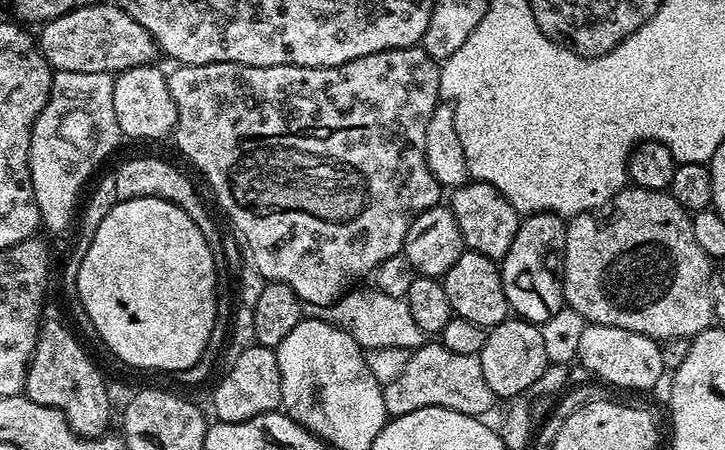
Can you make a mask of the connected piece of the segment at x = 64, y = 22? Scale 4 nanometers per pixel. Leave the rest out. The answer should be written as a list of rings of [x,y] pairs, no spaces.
[[[93,2],[90,6],[76,8],[72,12],[47,21],[39,29],[38,43],[41,54],[56,72],[119,74],[127,68],[139,67],[142,60],[136,56],[108,56],[108,40],[112,44],[120,44],[123,40],[130,39],[132,35],[137,35],[137,32],[136,23],[115,2],[108,4]]]

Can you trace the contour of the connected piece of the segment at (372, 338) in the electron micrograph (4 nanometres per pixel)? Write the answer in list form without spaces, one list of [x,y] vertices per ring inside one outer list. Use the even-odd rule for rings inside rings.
[[[349,291],[335,304],[321,308],[314,303],[303,303],[303,319],[324,320],[350,332],[357,344],[365,351],[398,348],[415,350],[427,343],[428,336],[410,315],[407,299],[379,297],[380,308],[371,298],[360,292]]]

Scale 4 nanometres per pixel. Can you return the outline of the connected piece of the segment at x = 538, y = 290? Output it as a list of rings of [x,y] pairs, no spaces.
[[[554,212],[525,215],[514,234],[514,242],[499,265],[508,307],[521,320],[541,326],[565,307],[564,286],[558,273],[564,266],[566,224]]]

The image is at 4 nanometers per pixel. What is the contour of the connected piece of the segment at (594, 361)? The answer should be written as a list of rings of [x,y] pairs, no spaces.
[[[588,324],[582,330],[579,339],[577,357],[579,362],[584,363],[588,372],[593,372],[600,380],[608,384],[617,384],[620,388],[652,388],[660,380],[660,375],[666,372],[660,353],[660,344],[648,336],[643,336],[630,330],[622,330],[614,326],[602,326],[601,324]]]

